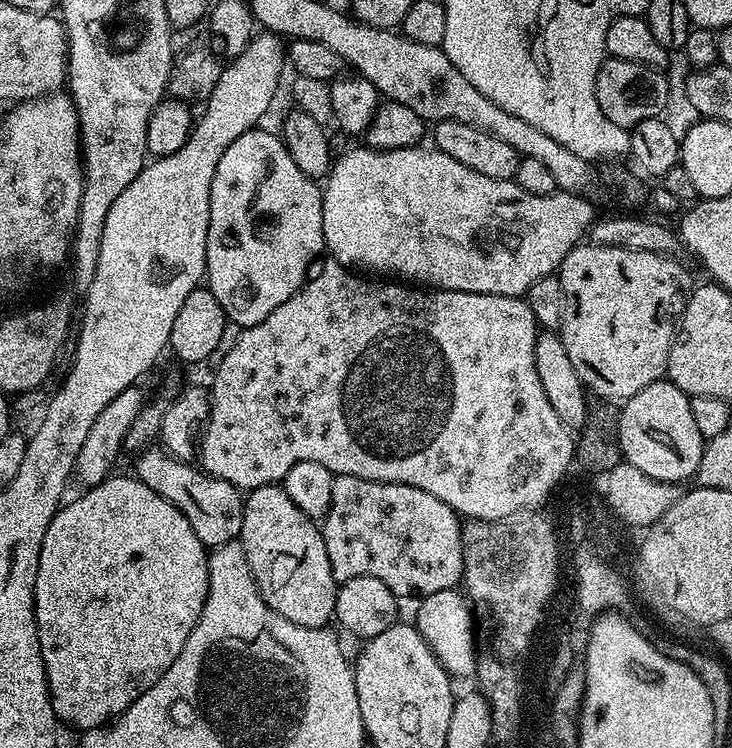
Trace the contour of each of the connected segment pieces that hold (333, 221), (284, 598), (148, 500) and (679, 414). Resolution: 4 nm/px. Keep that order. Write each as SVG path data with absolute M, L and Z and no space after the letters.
M361 146L361 148L354 149L353 152L346 153L341 160L339 157L333 163L326 177L328 185L325 183L322 188L324 247L331 259L336 260L339 264L351 266L353 269L363 270L368 274L379 274L384 278L399 278L401 281L415 282L417 285L427 286L432 290L485 292L491 296L523 297L528 288L534 286L534 282L538 282L538 278L551 276L559 269L566 254L570 254L570 250L581 243L595 221L596 214L594 214L594 208L591 205L592 202L587 197L575 196L559 190L548 196L530 194L526 190L522 190L522 186L518 186L515 180L486 178L486 174L478 174L478 170L470 170L470 166L462 166L462 162L454 162L454 158L450 158L450 154L441 152L439 148L435 146L424 147L381 150Z
M279 483L263 484L244 496L244 517L238 539L246 550L246 562L250 562L260 597L270 610L274 610L274 614L282 614L282 618L307 628L323 628L335 617L338 585L330 570L330 554L326 554L321 525L302 514L302 510L290 502L290 494L286 494L283 486Z
M113 474L101 484L91 485L87 491L85 496L80 496L77 500L69 499L57 511L56 517L46 530L46 538L42 538L34 601L38 642L42 650L42 662L48 679L52 709L57 721L64 723L65 720L66 723L80 728L79 730L105 727L122 715L142 694L146 694L146 690L150 690L150 686L154 686L154 682L158 682L158 678L162 678L166 670L170 670L178 654L182 654L182 646L186 646L186 638L190 638L190 630L194 630L202 614L208 593L208 552L198 534L194 534L194 526L186 522L182 510L166 502L166 498L154 494L150 486L146 486L132 474L128 476Z
M661 378L650 382L638 394L634 394L629 400L623 401L620 413L620 451L623 459L642 470L642 473L649 475L652 479L661 480L664 483L680 484L684 480L691 481L699 470L699 463L705 448L706 438L698 430L694 422L694 410L691 399L674 386L672 381Z

